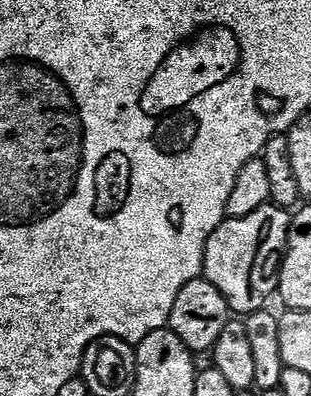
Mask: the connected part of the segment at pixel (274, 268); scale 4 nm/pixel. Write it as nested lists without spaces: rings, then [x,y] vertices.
[[[268,203],[244,218],[223,220],[222,225],[212,234],[212,238],[208,238],[202,263],[204,278],[208,282],[212,282],[212,286],[216,286],[216,290],[220,290],[220,294],[224,294],[231,313],[260,312],[268,294],[278,291],[278,279],[282,273],[282,259],[286,256],[286,247],[290,237],[291,219],[291,213],[287,209],[278,208],[275,204]]]

